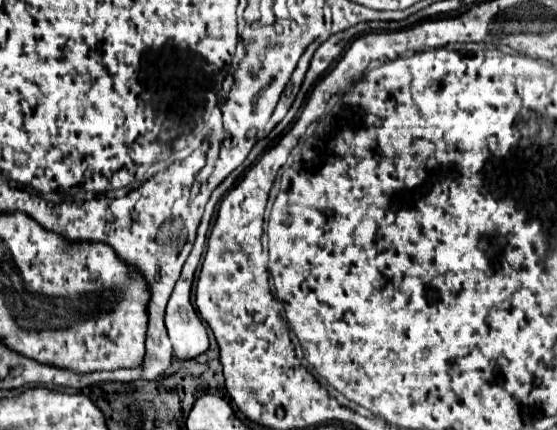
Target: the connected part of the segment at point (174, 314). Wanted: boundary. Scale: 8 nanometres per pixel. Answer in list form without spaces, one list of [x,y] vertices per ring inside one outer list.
[[[266,137],[257,141],[242,166],[233,171],[224,183],[220,183],[220,185],[216,187],[216,191],[214,191],[214,193],[212,193],[212,197],[210,197],[210,203],[206,205],[206,213],[204,213],[204,217],[202,217],[202,223],[200,223],[200,227],[198,227],[198,237],[196,237],[196,241],[194,241],[194,249],[192,249],[190,257],[188,257],[188,259],[186,259],[186,263],[184,263],[182,275],[180,275],[180,279],[178,279],[178,283],[176,283],[176,287],[174,287],[172,295],[170,295],[168,307],[166,307],[166,329],[168,329],[170,341],[172,341],[172,345],[174,345],[174,355],[176,355],[178,359],[182,359],[182,361],[194,359],[194,357],[202,355],[202,353],[210,347],[206,327],[202,325],[200,317],[196,315],[196,311],[194,311],[194,307],[192,307],[192,303],[190,303],[190,295],[192,295],[192,283],[194,283],[196,267],[198,267],[198,263],[200,263],[200,259],[202,259],[203,253],[206,249],[208,227],[210,227],[210,219],[212,219],[214,207],[216,207],[217,203],[223,198],[224,193],[226,193],[230,187],[235,185],[240,173],[249,168],[263,154],[269,144],[270,140]]]

